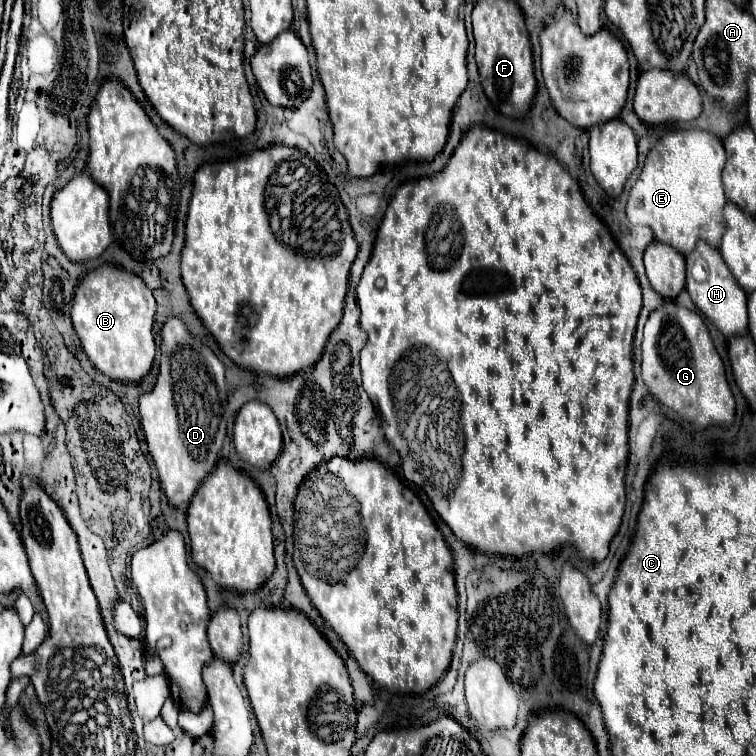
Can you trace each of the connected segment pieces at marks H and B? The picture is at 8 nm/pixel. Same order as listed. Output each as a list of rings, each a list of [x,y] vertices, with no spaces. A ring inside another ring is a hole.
[[[698,242],[696,250],[686,256],[688,278],[686,290],[696,304],[696,308],[724,334],[724,338],[744,336],[748,332],[748,312],[746,312],[746,292],[740,290],[736,280],[728,274],[728,266],[722,262],[718,250],[710,248],[706,242]]]
[[[112,264],[92,270],[76,288],[70,316],[82,348],[96,370],[124,384],[144,380],[156,356],[152,336],[156,302],[150,288],[138,276]]]

